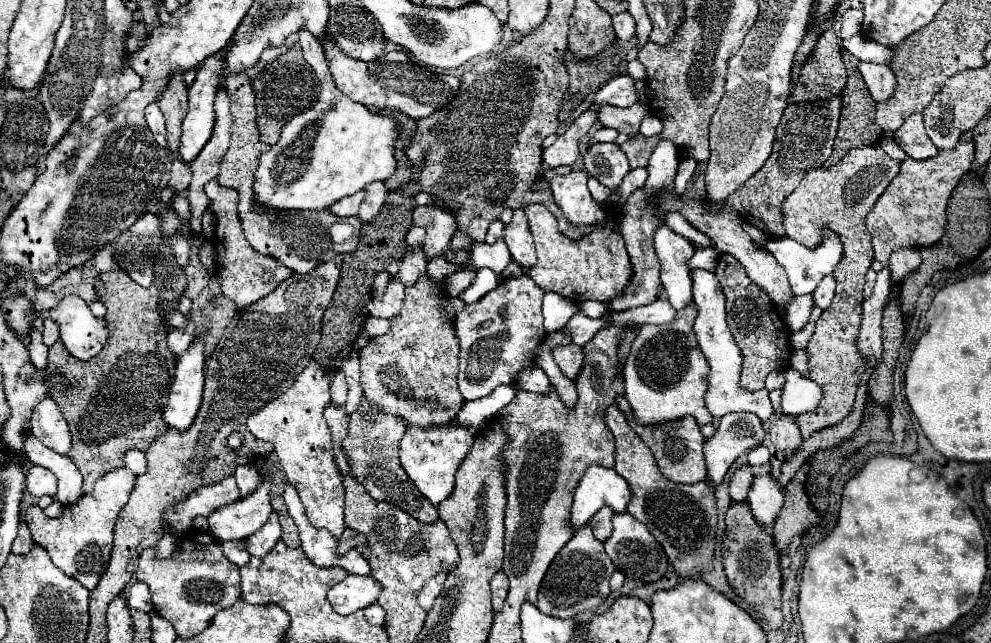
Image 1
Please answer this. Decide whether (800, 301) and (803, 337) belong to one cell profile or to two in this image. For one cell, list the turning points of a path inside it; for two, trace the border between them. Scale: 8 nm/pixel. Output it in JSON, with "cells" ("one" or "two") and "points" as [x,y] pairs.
{"cells":"two","points":[[791,334],[796,334],[797,332],[800,332],[807,325],[814,305]]}

